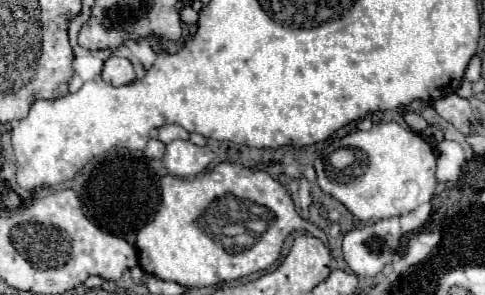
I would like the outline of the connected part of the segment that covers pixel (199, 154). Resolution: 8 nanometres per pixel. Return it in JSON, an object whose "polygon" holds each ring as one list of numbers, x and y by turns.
{"polygon":[[173,141,167,145,163,163,169,175,175,177,195,177,203,173,209,163,213,163,215,153,203,145,193,145,189,141]]}

